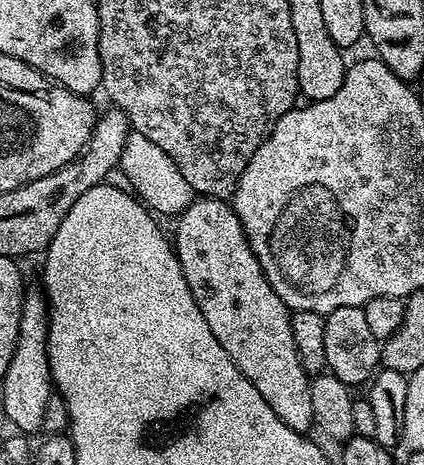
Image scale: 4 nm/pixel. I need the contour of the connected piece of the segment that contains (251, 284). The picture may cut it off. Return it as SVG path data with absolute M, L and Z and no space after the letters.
M196 198L177 217L178 229L172 232L174 253L178 255L180 266L184 270L184 278L188 282L188 290L192 290L192 298L196 298L196 306L200 306L200 314L204 314L204 322L212 334L216 334L216 342L228 350L232 362L260 390L260 398L272 406L276 418L284 422L284 426L292 426L292 430L306 434L314 428L312 414L311 377L300 362L300 354L296 350L296 342L292 338L292 312L286 303L272 290L256 254L252 254L252 246L244 234L244 226L235 214L233 207L222 198Z

